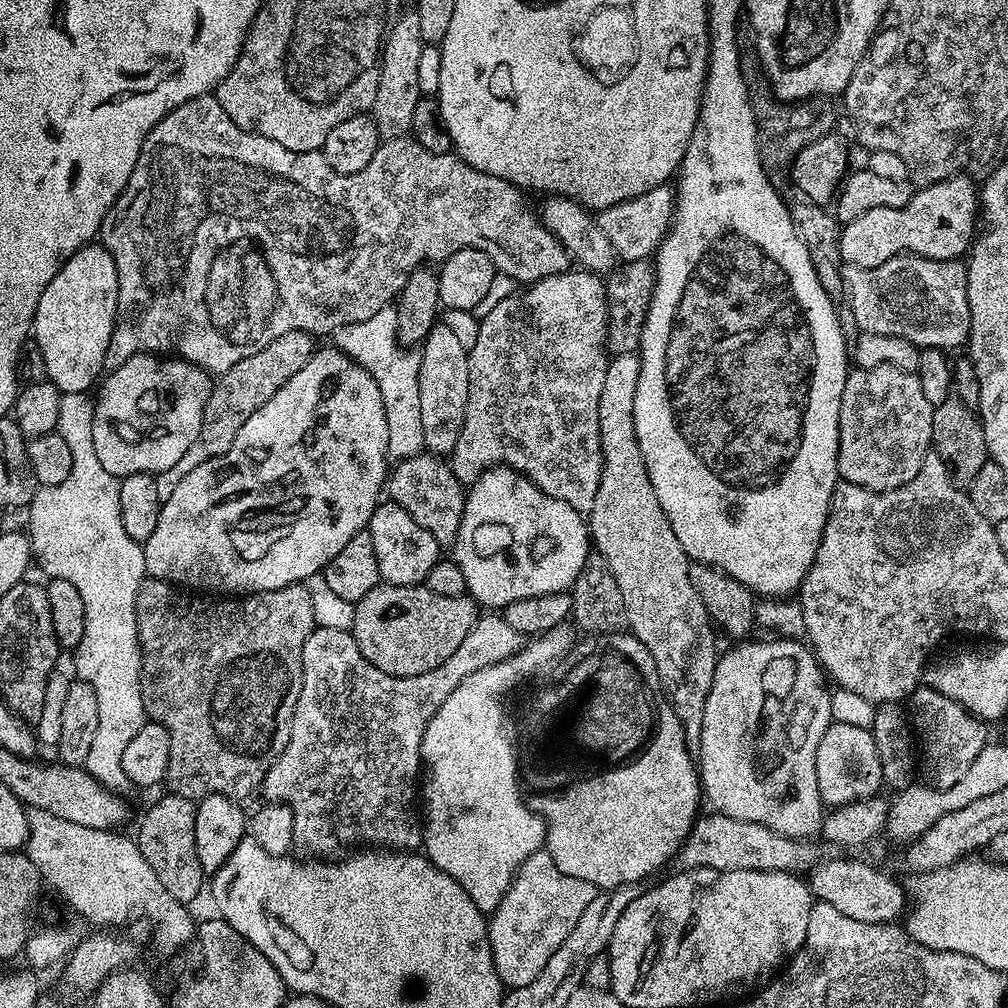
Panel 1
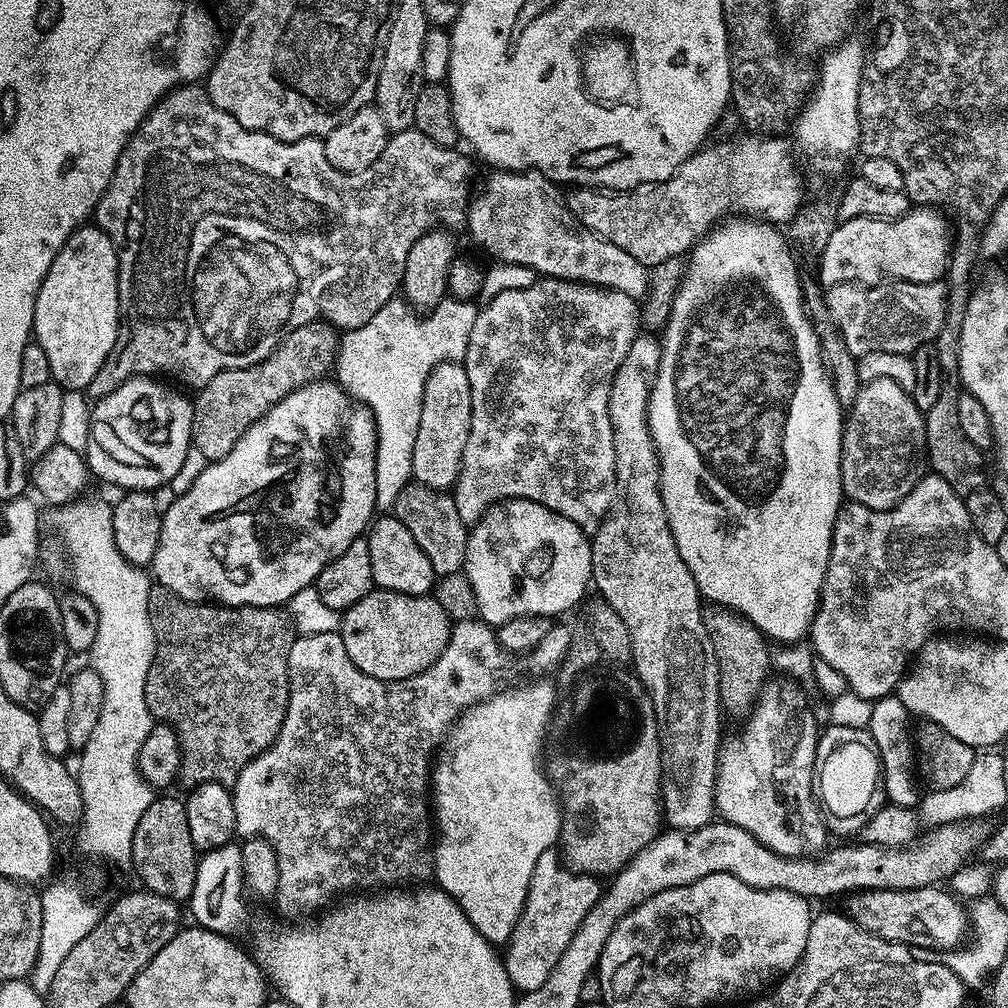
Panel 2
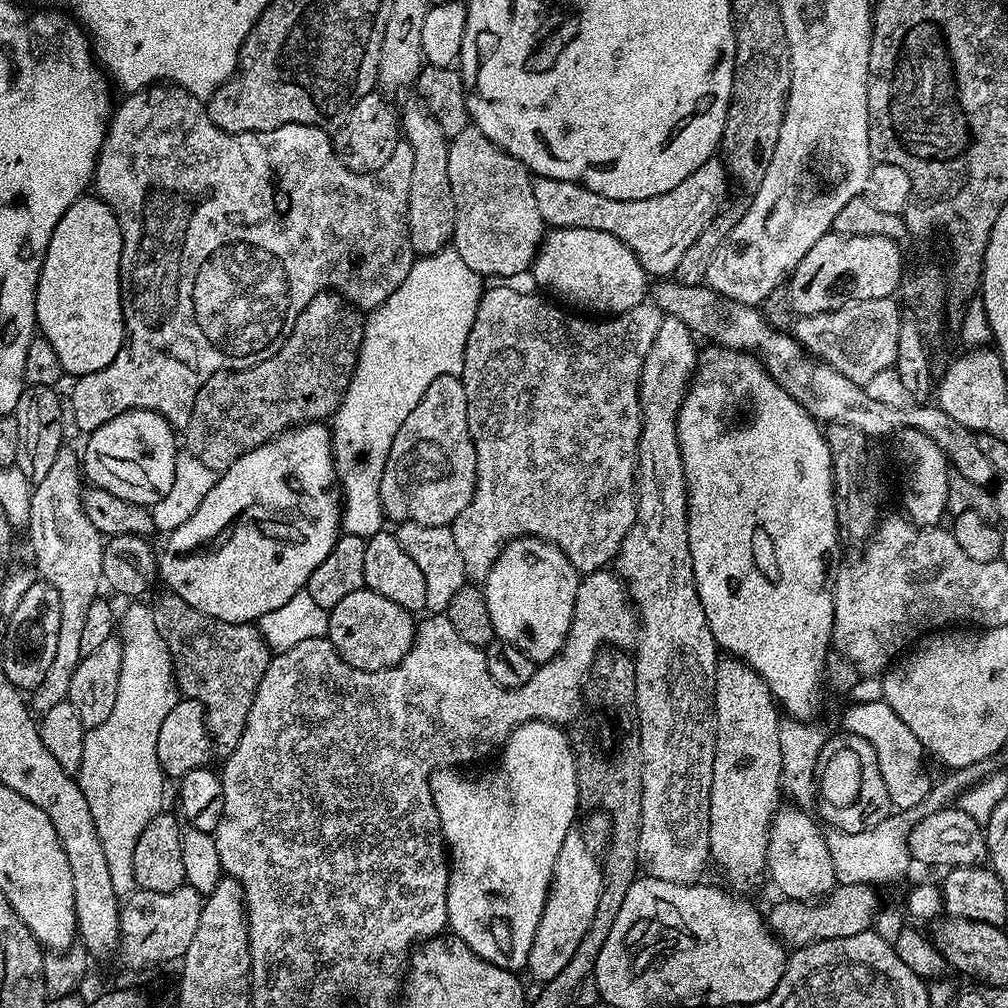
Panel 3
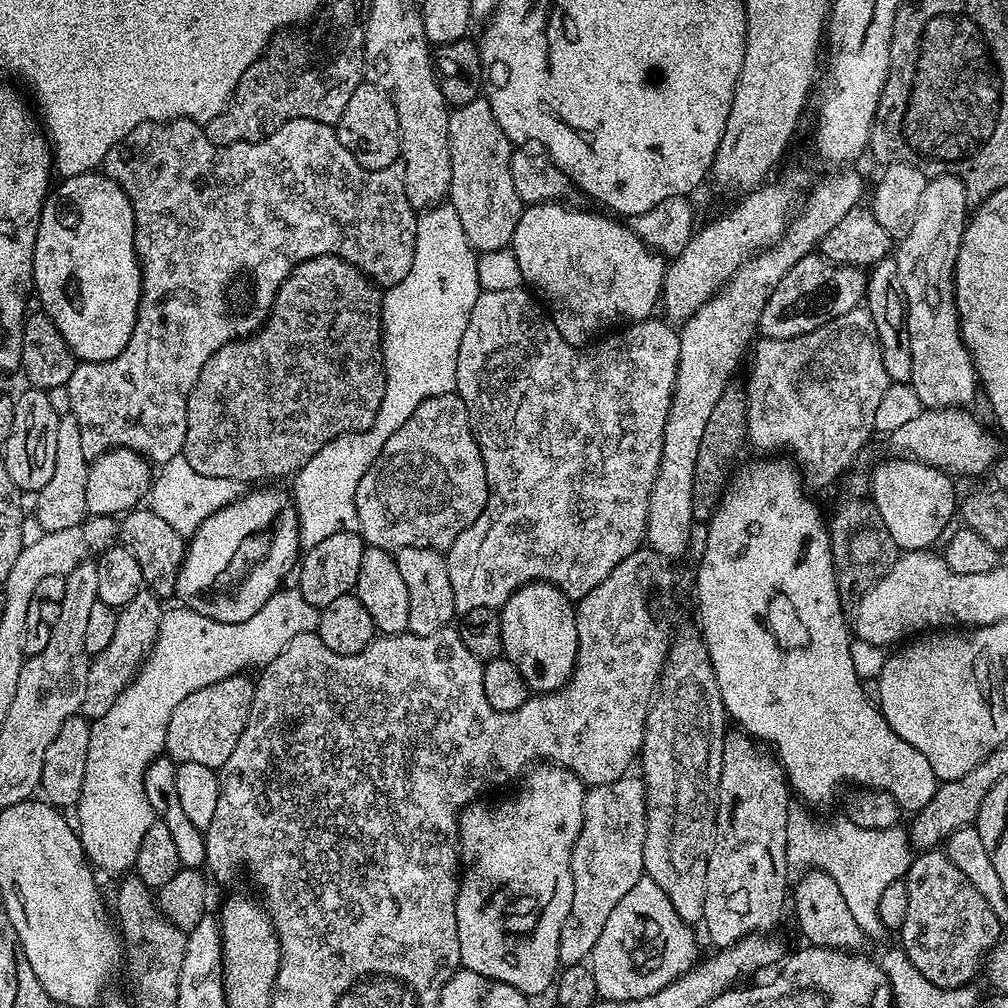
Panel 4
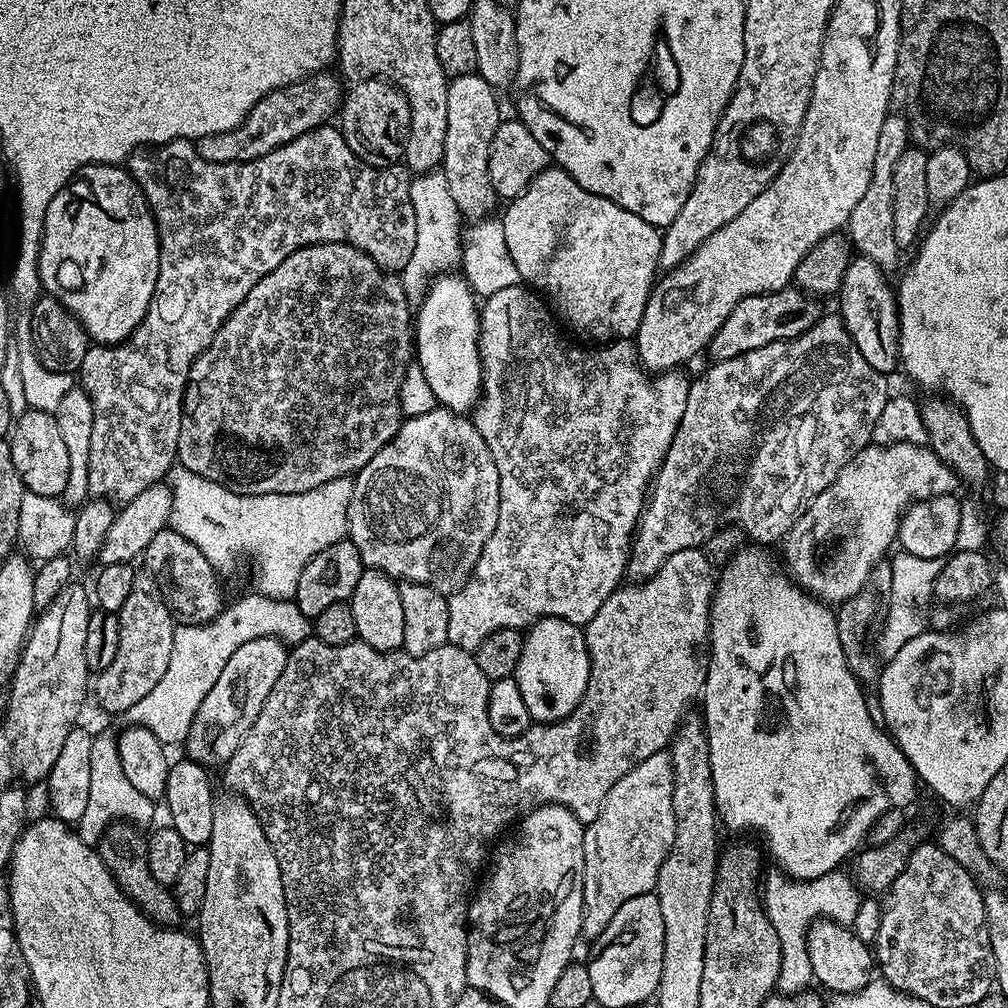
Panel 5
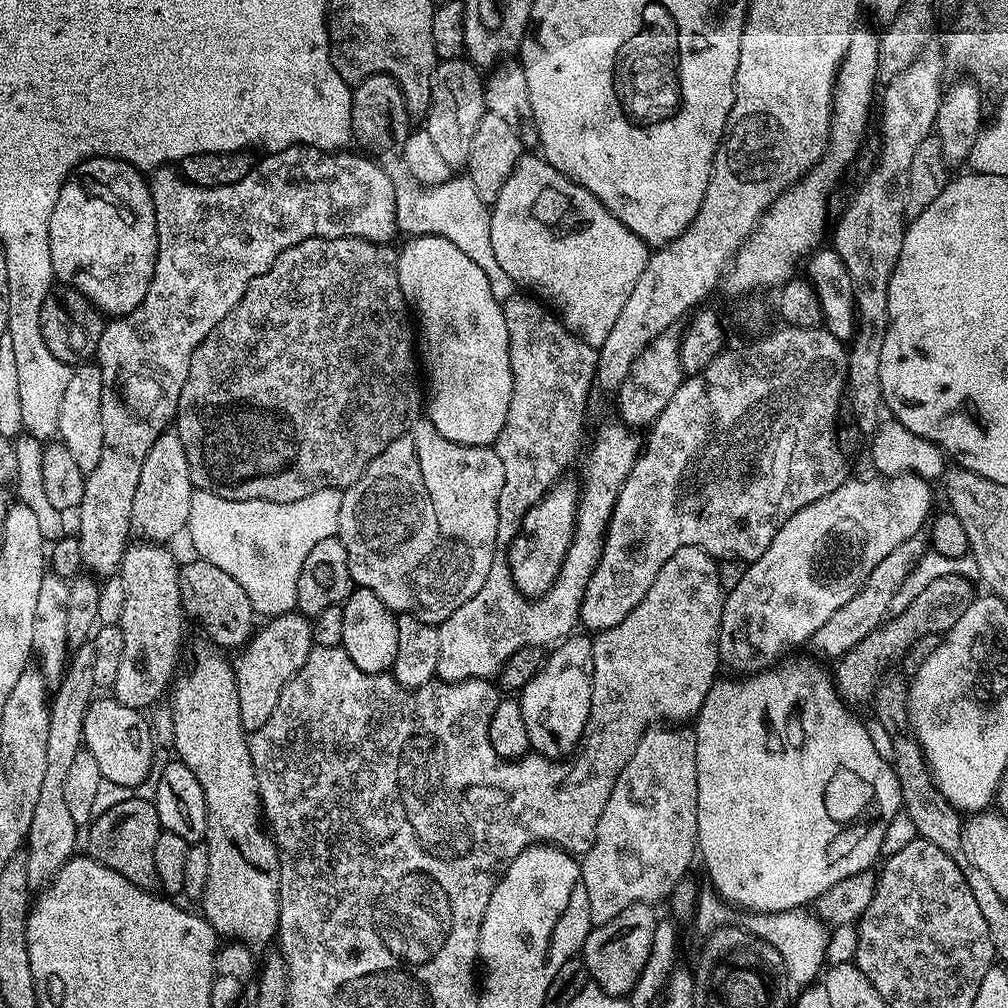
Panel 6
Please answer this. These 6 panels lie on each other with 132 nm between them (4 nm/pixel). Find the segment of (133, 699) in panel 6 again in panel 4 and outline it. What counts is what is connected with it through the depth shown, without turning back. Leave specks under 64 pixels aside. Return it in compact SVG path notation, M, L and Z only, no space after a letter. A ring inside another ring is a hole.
M142 590L130 602L116 613L116 625L114 635L106 645L102 654L91 657L88 673L86 674L86 694L82 694L82 706L80 712L89 721L97 720L104 716L110 706L122 694L122 690L128 688L128 684L136 677L140 665L144 663L144 657L152 649L152 643L156 641L156 635L160 632L162 621L160 621L161 597L151 591Z

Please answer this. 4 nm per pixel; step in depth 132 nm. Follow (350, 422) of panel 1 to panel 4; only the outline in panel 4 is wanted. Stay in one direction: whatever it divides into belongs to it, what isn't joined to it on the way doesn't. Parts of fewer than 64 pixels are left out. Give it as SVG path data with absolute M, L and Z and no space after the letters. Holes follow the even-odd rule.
M245 491L240 499L232 504L228 504L222 510L218 510L214 514L210 514L210 518L206 518L206 522L202 522L202 526L198 526L198 530L187 541L184 561L180 567L180 573L176 579L175 595L180 596L180 604L186 608L193 608L198 614L209 616L211 620L218 622L246 622L246 618L251 618L252 615L258 614L258 610L262 610L262 606L266 606L266 602L276 592L280 591L284 575L288 571L297 567L298 561L302 556L302 545L300 543L300 517L296 515L296 509L290 503L289 497L284 496L280 492L252 492Z

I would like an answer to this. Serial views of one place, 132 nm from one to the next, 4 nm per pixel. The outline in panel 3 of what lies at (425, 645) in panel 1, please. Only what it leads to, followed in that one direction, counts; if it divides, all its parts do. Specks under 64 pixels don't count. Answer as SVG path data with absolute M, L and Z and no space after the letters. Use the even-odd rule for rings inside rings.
M365 586L354 590L354 594L346 594L338 606L328 609L326 639L334 646L342 662L358 670L373 672L394 666L406 658L417 627L413 613L398 606L398 602L390 602L390 598L382 598L382 594L372 592Z

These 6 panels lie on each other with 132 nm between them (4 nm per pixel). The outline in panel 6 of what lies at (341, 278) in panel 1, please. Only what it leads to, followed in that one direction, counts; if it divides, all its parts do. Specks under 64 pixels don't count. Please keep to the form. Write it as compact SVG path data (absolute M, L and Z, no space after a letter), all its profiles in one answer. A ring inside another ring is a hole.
M303 146L287 148L281 152L265 155L263 157L265 160L261 164L260 161L253 163L252 168L246 174L246 178L242 178L233 184L214 186L213 188L203 188L197 184L191 184L172 166L161 166L151 173L148 180L148 189L152 195L154 210L156 211L156 261L154 262L154 274L150 282L150 290L146 290L146 298L142 298L142 302L134 311L128 313L127 316L109 319L105 323L102 338L98 338L98 350L94 357L94 362L100 368L102 374L102 458L98 458L98 466L94 466L94 470L87 473L82 502L78 509L78 515L80 515L78 535L82 546L82 562L84 568L93 577L107 578L119 569L124 551L130 546L128 536L130 537L132 532L134 490L138 490L138 482L142 474L142 462L146 458L146 454L150 454L154 442L159 440L163 432L175 421L178 398L182 394L182 386L186 382L186 374L190 370L190 358L194 354L194 350L203 342L206 334L210 334L210 330L214 330L214 326L218 326L218 322L222 322L222 318L226 318L226 314L230 314L230 310L234 310L234 306L242 298L242 294L251 280L261 276L283 252L298 246L304 240L312 239L313 236L321 236L322 238L353 236L363 240L373 240L375 244L386 244L393 239L392 235L397 235L396 182L393 173L388 173L382 165L375 164L374 161L367 160L367 158L372 158L367 155L364 156L355 156L352 150L323 152L317 148L305 148Z

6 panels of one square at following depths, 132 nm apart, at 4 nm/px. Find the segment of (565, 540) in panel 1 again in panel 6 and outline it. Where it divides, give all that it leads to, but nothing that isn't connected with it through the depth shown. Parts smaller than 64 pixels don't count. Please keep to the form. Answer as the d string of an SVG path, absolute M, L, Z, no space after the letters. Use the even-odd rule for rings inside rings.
M573 634L567 640L559 641L547 653L544 665L541 666L540 672L534 674L534 678L530 678L530 682L526 682L526 686L520 689L518 699L522 706L522 719L526 722L526 734L530 734L530 742L532 743L531 751L538 756L544 756L548 760L564 760L571 757L577 751L578 745L583 741L588 727L588 719L590 718L590 698L592 697L592 687L594 686L594 670L596 669L596 655L592 649L592 640L587 635Z

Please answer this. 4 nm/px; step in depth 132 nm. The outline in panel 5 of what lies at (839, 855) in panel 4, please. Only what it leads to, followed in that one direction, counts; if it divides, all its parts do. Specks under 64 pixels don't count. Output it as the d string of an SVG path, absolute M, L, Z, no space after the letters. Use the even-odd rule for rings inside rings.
M844 870L827 872L813 880L793 880L783 871L775 871L769 876L767 873L763 881L762 903L764 912L778 934L778 942L782 950L782 966L778 970L776 987L781 993L795 994L805 991L814 980L808 949L808 927L811 926L812 921L821 918L852 925L854 914L858 914L862 892L855 879L849 873L847 876Z

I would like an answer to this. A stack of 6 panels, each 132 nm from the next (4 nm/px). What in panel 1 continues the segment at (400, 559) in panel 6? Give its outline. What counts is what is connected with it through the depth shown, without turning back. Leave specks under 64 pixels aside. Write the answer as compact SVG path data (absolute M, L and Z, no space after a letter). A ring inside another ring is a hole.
M438 322L424 339L419 358L418 402L422 406L424 447L429 453L444 458L452 453L458 442L458 434L462 434L462 422L470 394L468 348L454 329L447 328L444 322Z

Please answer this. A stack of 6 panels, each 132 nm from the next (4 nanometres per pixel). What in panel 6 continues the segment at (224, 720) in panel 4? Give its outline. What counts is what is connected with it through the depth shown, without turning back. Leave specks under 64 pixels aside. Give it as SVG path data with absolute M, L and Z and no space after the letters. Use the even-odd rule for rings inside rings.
M299 610L281 616L271 617L264 629L257 631L239 653L240 661L235 661L238 682L238 706L244 723L244 731L251 734L258 731L274 714L278 698L288 684L288 679L306 662L314 647L312 643L312 620Z

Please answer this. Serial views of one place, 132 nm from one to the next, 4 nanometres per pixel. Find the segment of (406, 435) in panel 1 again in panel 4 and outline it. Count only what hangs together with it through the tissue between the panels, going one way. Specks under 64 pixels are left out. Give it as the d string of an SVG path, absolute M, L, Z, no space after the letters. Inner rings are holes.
M441 202L419 213L414 262L410 262L406 278L391 285L380 301L380 349L384 355L386 378L386 394L382 398L382 406L378 406L378 414L365 432L347 432L326 442L326 446L322 446L322 450L318 450L318 454L314 454L314 458L310 458L310 462L306 462L295 473L296 485L290 491L290 496L294 501L296 515L300 517L300 543L305 549L318 546L318 542L330 538L330 534L357 531L358 482L362 474L370 470L390 434L394 434L394 430L398 430L398 426L402 426L406 418L410 418L410 414L414 414L414 410L426 402L426 398L440 392L456 392L458 346L462 342L462 334L466 334L466 322L470 322L470 310L474 310L474 302L478 302L482 291L478 282L477 259L477 253L466 238L466 230L462 230L462 222L458 222L458 214L451 202Z

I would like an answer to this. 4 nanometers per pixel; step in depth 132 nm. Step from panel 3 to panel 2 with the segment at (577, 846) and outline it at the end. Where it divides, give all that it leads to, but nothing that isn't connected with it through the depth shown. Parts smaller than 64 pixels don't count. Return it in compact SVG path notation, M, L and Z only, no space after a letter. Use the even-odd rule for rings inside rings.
M555 847L538 857L534 874L530 878L530 890L526 894L524 909L514 926L514 934L502 952L506 974L517 993L538 990L538 986L550 978L550 970L554 970L554 966L558 966L558 958L566 954L570 938L578 934L582 918L590 914L590 906L598 902L601 891L602 884L597 877L566 866Z

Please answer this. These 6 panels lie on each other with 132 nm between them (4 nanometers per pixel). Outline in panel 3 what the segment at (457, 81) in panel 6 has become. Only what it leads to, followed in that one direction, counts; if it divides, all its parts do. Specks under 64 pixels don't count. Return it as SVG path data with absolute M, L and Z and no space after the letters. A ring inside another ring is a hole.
M474 126L451 137L448 169L456 207L451 243L462 262L481 278L503 278L529 271L546 235L544 219L538 214L538 202L534 202L533 173Z

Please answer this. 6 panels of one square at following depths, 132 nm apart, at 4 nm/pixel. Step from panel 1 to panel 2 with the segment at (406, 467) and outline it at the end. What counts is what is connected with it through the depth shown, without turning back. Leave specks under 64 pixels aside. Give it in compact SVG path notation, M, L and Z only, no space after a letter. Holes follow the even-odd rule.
M409 482L402 494L398 494L394 514L400 519L402 526L406 526L410 534L414 534L414 542L418 542L418 546L422 546L422 554L430 558L430 566L437 577L449 576L463 569L469 529L462 518L458 518L458 506L451 495Z

